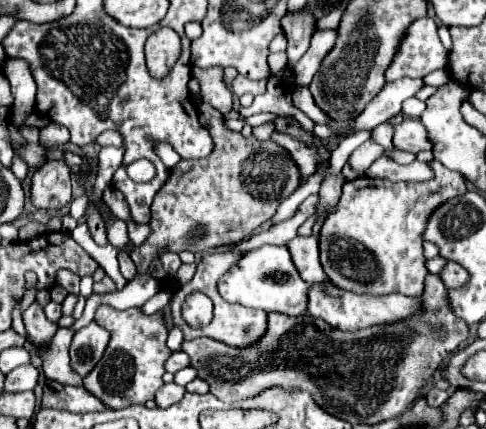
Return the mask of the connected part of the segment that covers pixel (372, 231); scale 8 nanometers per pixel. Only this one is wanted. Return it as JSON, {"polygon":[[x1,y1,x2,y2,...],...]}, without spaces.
{"polygon":[[434,160,432,164,434,178,428,182,390,182,380,178,362,176,354,182,346,182,338,208,324,220,320,234,320,260,326,276,344,290,354,294,370,294,370,296,386,296,386,294,406,294,420,296,424,280,428,276,426,256,422,250,422,232,426,230,428,218,438,208,438,204,452,200,454,196,466,194,466,180,460,172,448,170,444,164]]}

